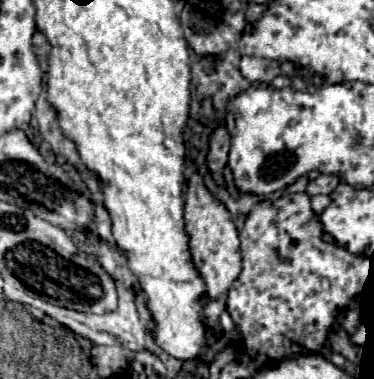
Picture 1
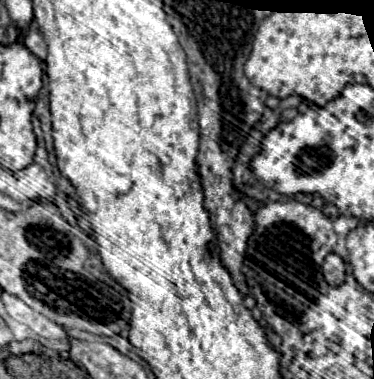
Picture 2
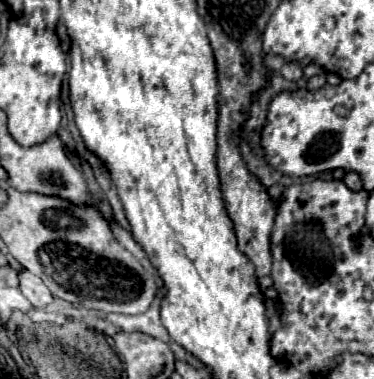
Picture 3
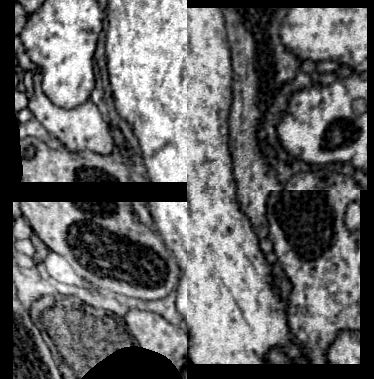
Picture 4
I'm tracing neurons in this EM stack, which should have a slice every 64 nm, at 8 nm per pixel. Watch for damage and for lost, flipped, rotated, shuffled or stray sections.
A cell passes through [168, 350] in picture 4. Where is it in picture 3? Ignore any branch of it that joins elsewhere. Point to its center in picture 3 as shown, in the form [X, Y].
[150, 364]

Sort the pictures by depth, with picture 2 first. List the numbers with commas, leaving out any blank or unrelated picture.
2, 4, 3, 1

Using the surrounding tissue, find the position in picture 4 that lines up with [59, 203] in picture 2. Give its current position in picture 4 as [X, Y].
[112, 146]

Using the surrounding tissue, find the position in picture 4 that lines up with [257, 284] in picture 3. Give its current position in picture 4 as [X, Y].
[252, 248]

